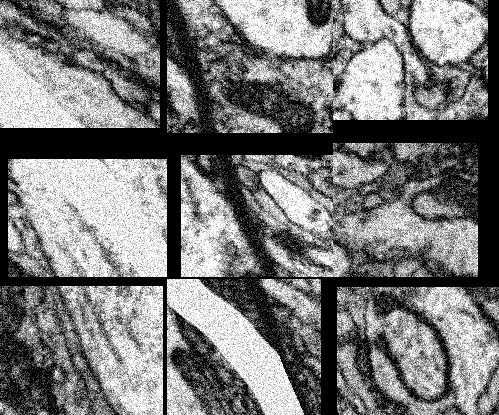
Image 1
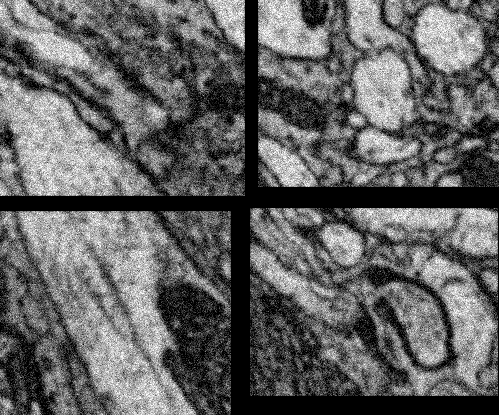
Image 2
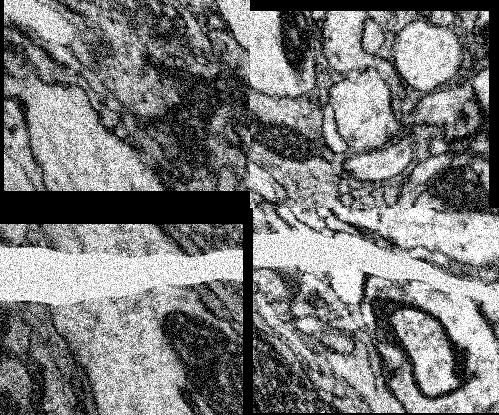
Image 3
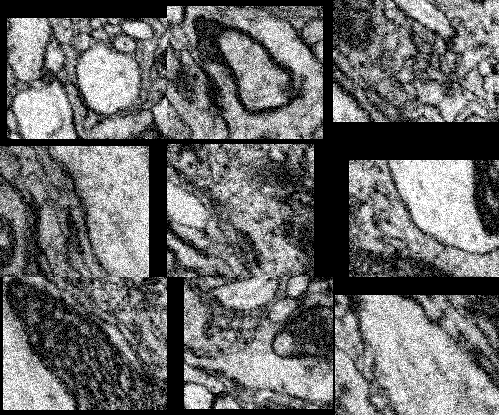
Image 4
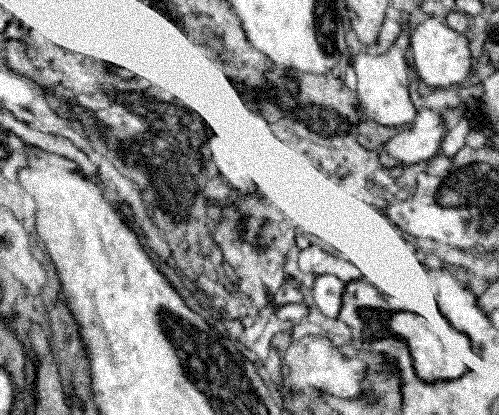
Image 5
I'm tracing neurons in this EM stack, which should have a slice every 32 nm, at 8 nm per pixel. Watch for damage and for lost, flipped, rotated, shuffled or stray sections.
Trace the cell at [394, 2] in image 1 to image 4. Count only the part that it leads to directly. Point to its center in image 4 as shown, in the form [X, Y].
[55, 56]

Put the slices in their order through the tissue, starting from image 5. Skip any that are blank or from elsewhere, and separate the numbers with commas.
5, 4, 3, 2, 1

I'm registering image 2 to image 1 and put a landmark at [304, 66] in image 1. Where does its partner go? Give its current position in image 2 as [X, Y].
[303, 63]

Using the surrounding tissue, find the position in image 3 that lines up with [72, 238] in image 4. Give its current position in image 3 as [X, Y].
[79, 407]

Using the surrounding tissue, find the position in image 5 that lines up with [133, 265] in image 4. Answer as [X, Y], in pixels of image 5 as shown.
[136, 413]

